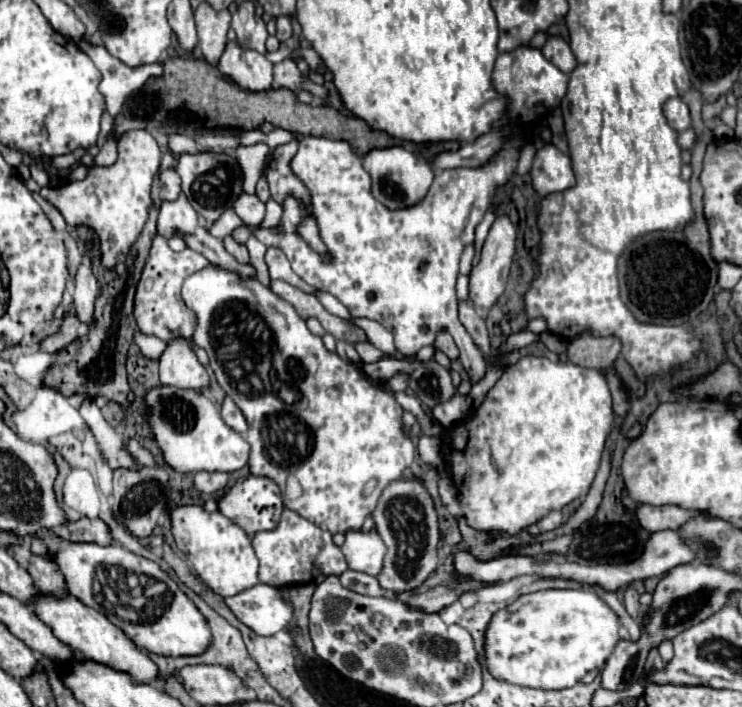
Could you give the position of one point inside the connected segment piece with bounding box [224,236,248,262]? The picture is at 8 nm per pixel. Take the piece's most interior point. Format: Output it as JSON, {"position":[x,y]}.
{"position":[232,246]}

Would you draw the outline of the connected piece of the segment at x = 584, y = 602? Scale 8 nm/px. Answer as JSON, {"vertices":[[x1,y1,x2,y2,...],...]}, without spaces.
{"vertices":[[590,588,580,590,540,590,520,596,514,604,498,610,486,632,486,660,494,678,530,686,562,690,574,686,586,672,602,670,604,662,622,640,622,622,616,612]]}

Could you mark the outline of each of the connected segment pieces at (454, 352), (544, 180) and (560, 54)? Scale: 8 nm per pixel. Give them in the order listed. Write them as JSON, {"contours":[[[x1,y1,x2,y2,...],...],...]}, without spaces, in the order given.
{"contours":[[[442,330,442,332,438,332,436,334,436,340,434,340,434,348,438,348,438,350,442,350,448,358,458,358,458,348,456,348,456,344,454,344,454,340,450,338,450,334,446,332,446,330]],[[546,144,538,150,532,166,532,186,540,196,562,192,574,186,574,170,570,158,554,144]],[[550,36,542,48,542,54,566,74,570,74,576,68,576,58,570,50,570,44,560,36]]]}

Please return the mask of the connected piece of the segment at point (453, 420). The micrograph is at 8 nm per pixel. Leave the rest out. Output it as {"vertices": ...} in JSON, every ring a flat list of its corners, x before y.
{"vertices":[[456,392,454,398,450,398,450,400,442,402,442,404,438,404,438,406,434,406,432,408,432,416,434,416,436,422,440,422,444,428,448,428,448,426,454,426,454,424,462,422,466,418,468,410,470,410,468,398,462,396,460,392]]}

